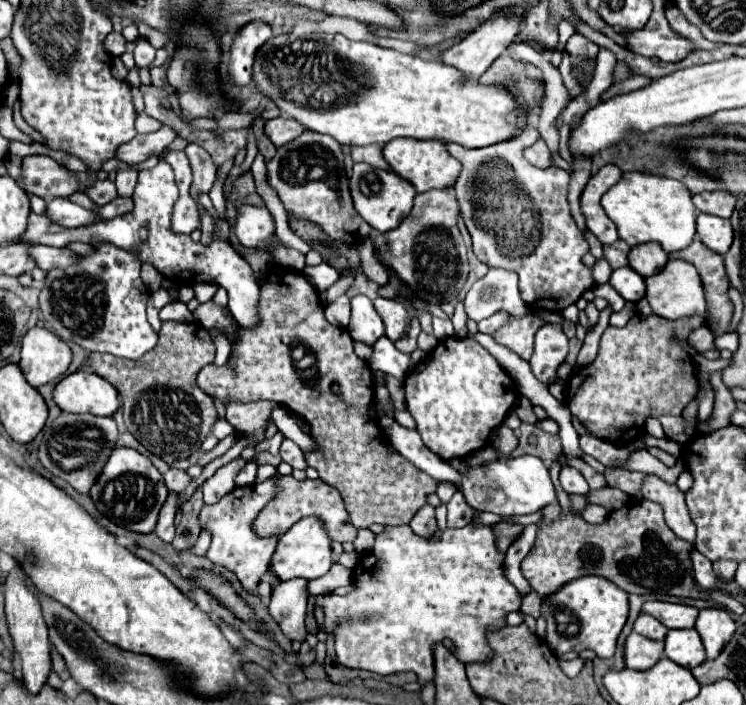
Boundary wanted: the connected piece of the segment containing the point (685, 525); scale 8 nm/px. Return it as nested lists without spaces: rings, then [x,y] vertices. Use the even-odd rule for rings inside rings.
[[[648,475],[642,485],[642,495],[648,501],[662,505],[666,525],[684,541],[696,541],[696,525],[684,503],[684,493],[676,485],[668,485],[662,479]]]

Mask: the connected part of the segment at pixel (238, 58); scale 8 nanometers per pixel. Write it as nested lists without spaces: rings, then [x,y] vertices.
[[[250,21],[234,35],[230,47],[230,81],[244,87],[252,79],[252,63],[256,49],[272,37],[272,27],[266,21]]]

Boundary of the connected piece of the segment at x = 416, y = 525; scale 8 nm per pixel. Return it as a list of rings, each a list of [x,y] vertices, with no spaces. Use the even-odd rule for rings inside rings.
[[[424,505],[414,519],[410,521],[410,527],[414,533],[418,533],[420,537],[430,537],[436,531],[436,517],[434,517],[434,507],[432,505]]]

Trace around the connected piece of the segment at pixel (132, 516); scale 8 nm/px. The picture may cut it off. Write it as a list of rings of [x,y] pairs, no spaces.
[[[118,447],[112,451],[106,467],[90,489],[90,497],[96,507],[116,525],[126,527],[136,533],[152,533],[158,521],[158,511],[164,505],[168,489],[160,471],[152,465],[152,461],[130,447]]]

